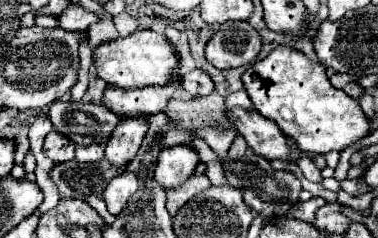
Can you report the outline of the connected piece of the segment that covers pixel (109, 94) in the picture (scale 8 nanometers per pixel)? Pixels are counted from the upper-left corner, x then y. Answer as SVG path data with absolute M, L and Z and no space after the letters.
M174 73L170 85L164 87L146 87L146 89L118 89L108 87L102 95L102 105L116 115L122 117L138 117L138 115L152 115L164 111L168 99L178 89L180 77Z

